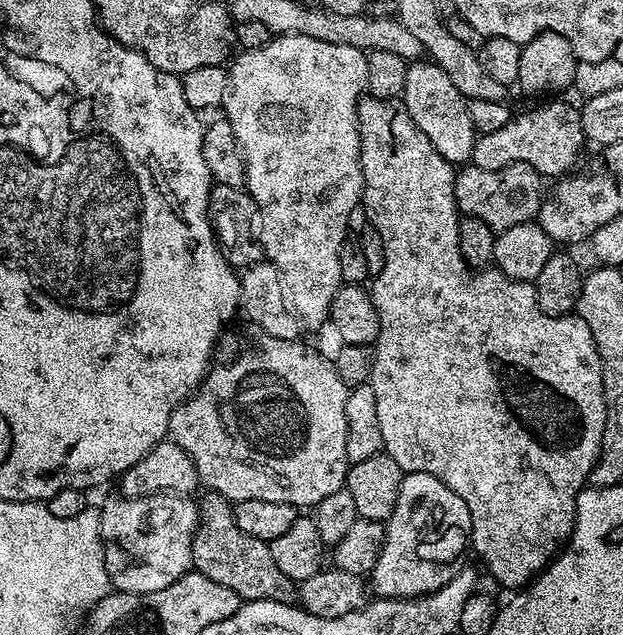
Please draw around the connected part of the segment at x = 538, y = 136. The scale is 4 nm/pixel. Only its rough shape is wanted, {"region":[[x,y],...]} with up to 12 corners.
{"region":[[559,99],[476,135],[481,170],[528,164],[566,177],[583,152],[580,109]]}

